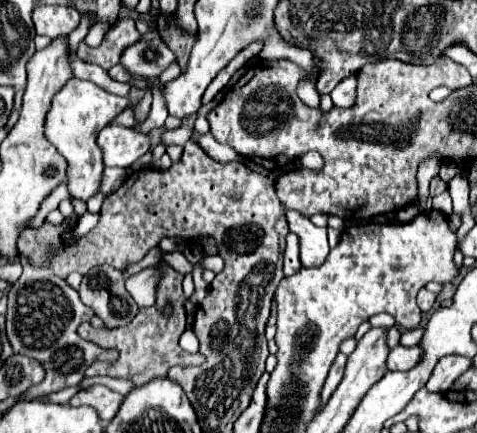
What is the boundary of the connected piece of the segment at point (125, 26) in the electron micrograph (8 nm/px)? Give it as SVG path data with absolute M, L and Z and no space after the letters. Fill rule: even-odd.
M123 17L123 19L117 19L111 25L111 29L105 33L99 47L93 49L85 41L81 41L79 47L77 47L77 57L87 61L87 63L95 63L95 65L109 71L113 65L119 63L121 51L127 45L135 43L139 37L141 35L139 35L137 27L135 27L135 21L125 21L125 17Z

